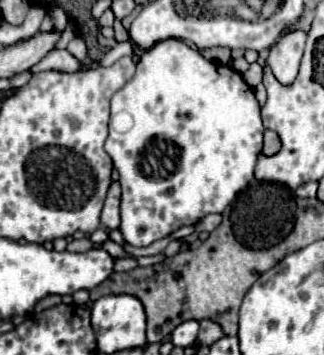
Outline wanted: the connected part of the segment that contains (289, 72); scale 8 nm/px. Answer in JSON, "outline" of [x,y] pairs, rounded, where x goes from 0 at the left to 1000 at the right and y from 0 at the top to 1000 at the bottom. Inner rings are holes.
{"outline":[[[898,87],[898,93],[873,99],[836,132],[824,183],[836,189],[843,211],[855,217],[855,228],[867,239],[898,239],[910,228],[917,200],[923,200],[923,177],[935,161],[935,138],[941,138],[941,110],[948,110],[948,93]]]}

